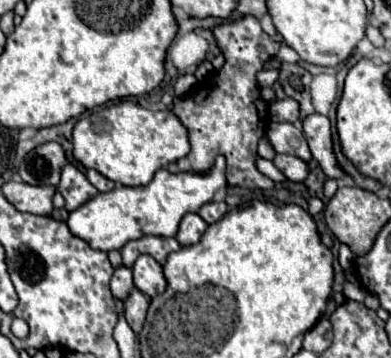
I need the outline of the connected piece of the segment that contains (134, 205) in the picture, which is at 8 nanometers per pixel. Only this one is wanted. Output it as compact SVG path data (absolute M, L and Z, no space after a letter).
M219 156L215 166L207 174L171 174L169 170L157 170L153 180L145 186L129 188L115 186L109 192L99 192L95 198L81 204L77 210L69 212L67 228L73 236L85 240L93 250L121 250L129 240L151 236L175 236L179 222L189 212L199 212L207 204L215 190L225 188L225 158Z

